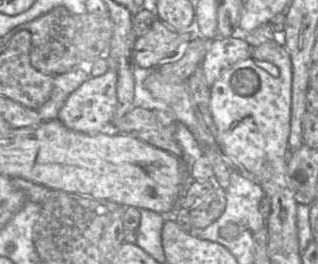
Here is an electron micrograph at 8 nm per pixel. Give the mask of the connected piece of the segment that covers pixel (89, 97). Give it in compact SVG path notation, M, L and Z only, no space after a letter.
M109 68L102 76L90 77L69 95L57 119L68 129L85 134L118 134L112 124L118 102L117 82L118 73L114 68Z

